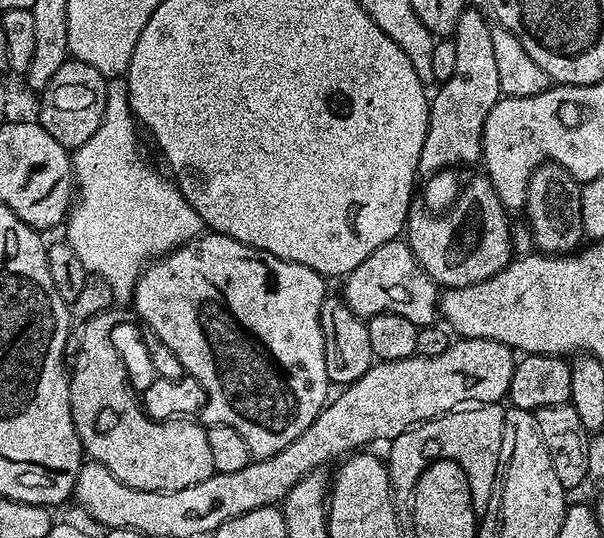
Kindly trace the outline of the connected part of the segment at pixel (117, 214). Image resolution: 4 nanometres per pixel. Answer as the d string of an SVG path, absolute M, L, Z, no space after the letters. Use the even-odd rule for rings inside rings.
M110 81L107 85L107 104L103 112L103 124L99 124L95 136L87 144L72 151L75 201L69 211L67 241L75 248L79 260L83 260L90 275L107 280L118 303L128 303L133 289L141 279L141 272L158 258L164 258L173 250L190 242L202 233L203 223L199 212L187 204L183 192L168 173L156 170L141 155L139 123L129 106L129 87L124 81Z

